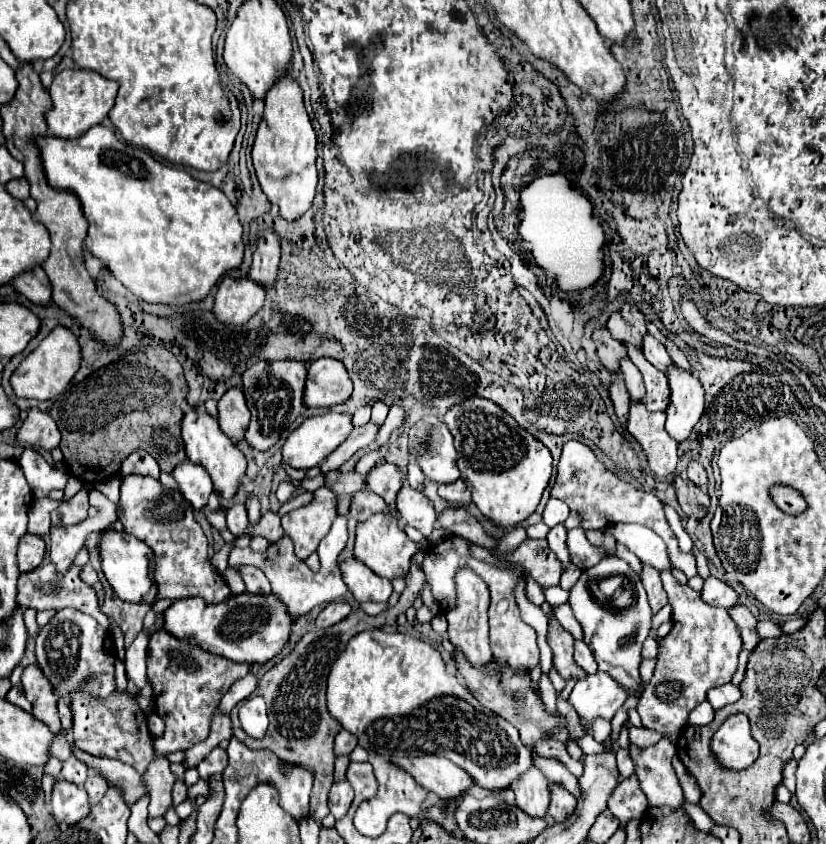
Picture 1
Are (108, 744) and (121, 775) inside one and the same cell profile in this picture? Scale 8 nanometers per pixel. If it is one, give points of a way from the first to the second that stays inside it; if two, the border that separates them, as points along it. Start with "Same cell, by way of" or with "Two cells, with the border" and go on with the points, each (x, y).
Two cells, with the border (73, 748), (96, 757), (111, 757), (113, 760), (120, 760), (142, 774)

